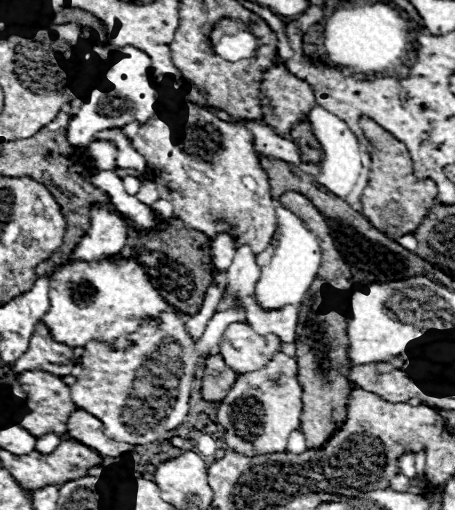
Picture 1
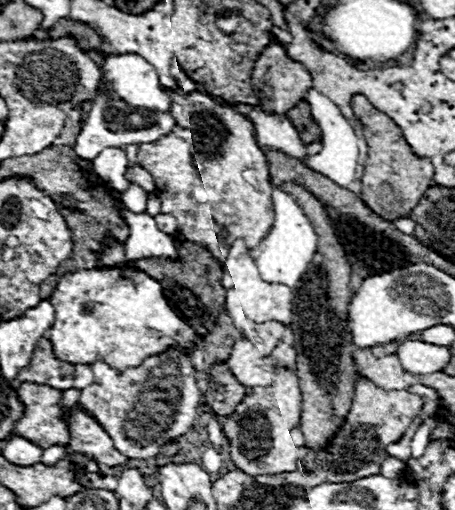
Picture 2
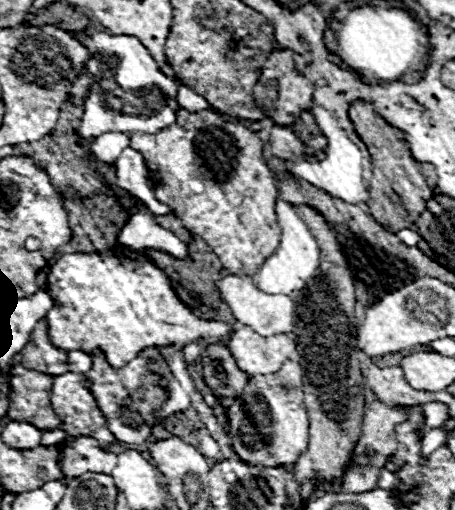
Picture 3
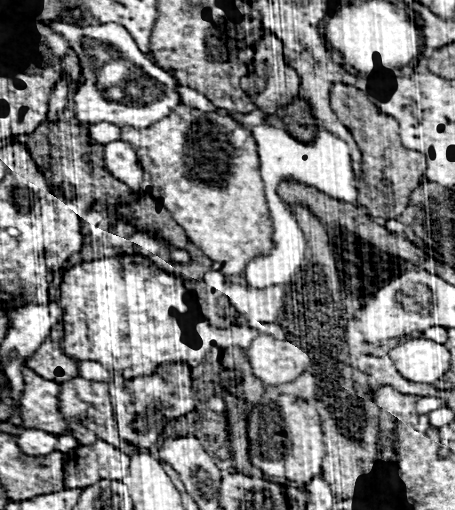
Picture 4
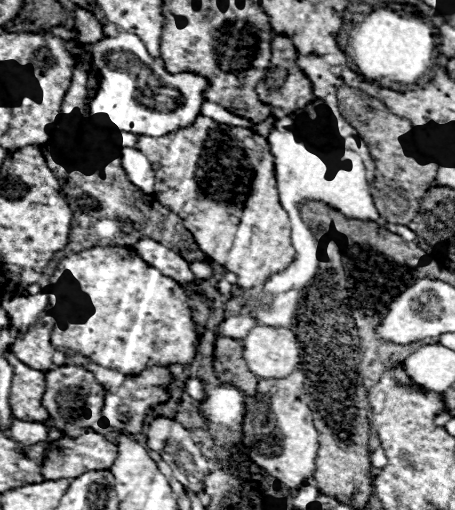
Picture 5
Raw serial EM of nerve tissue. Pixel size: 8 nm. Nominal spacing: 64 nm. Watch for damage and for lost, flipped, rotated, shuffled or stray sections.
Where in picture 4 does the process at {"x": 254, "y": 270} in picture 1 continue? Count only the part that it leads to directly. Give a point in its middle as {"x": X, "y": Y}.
{"x": 262, "y": 305}

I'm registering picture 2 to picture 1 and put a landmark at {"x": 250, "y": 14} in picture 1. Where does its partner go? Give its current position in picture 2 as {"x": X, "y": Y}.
{"x": 246, "y": 0}

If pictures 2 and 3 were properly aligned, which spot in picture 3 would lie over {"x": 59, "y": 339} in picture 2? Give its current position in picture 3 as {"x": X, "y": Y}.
{"x": 55, "y": 325}

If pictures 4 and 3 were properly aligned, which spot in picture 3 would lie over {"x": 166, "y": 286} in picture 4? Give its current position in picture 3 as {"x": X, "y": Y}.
{"x": 154, "y": 278}

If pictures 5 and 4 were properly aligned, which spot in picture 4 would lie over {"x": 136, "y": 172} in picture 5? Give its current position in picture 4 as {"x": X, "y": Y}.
{"x": 124, "y": 164}

